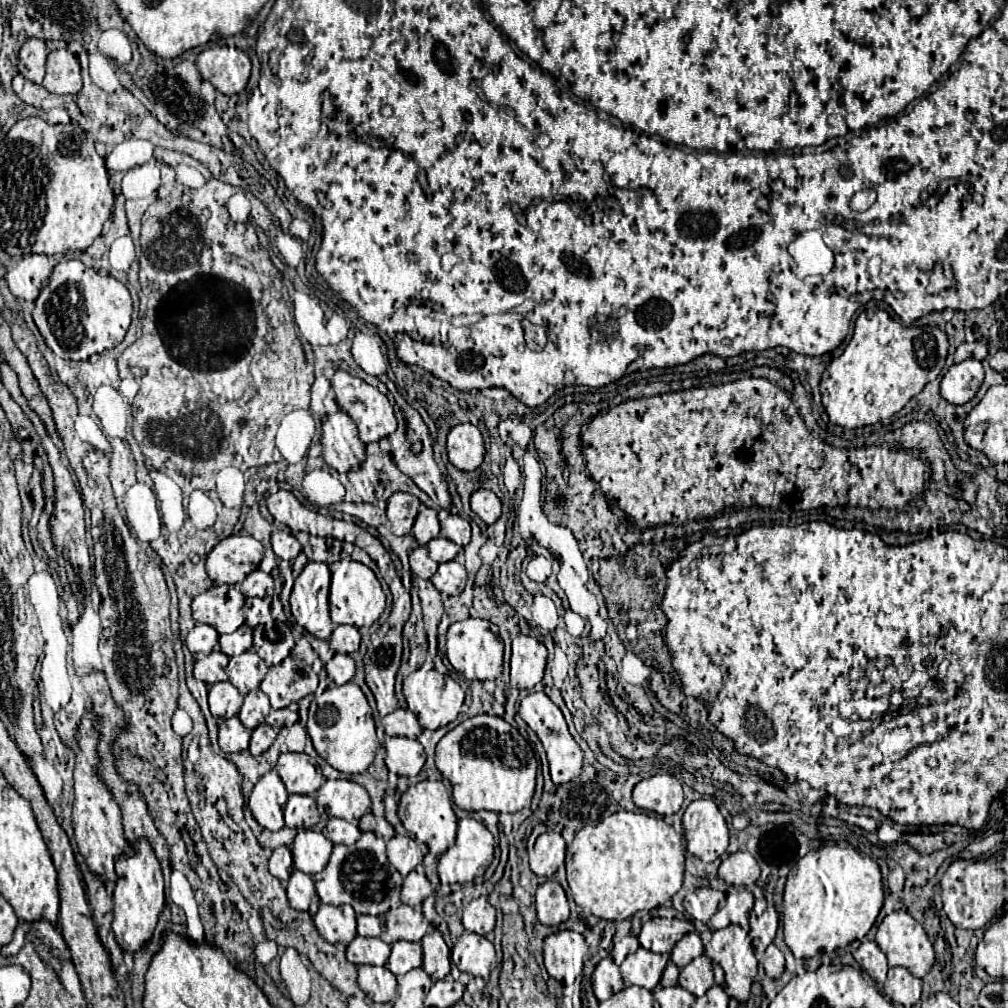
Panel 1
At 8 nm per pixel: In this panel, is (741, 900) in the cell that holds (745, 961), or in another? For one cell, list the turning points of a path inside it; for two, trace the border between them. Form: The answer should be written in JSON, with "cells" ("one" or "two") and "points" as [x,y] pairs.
{"cells":"two","points":[[712,931],[725,929],[725,927],[728,927],[729,925],[739,925],[740,927],[743,927],[743,929],[745,929],[746,931],[749,931]]}

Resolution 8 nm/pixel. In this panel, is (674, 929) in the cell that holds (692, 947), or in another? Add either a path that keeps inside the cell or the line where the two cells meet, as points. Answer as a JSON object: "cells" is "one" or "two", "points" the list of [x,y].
{"cells":"two","points":[[669,958],[671,956],[671,951],[673,950],[673,947],[687,933],[696,933]]}

